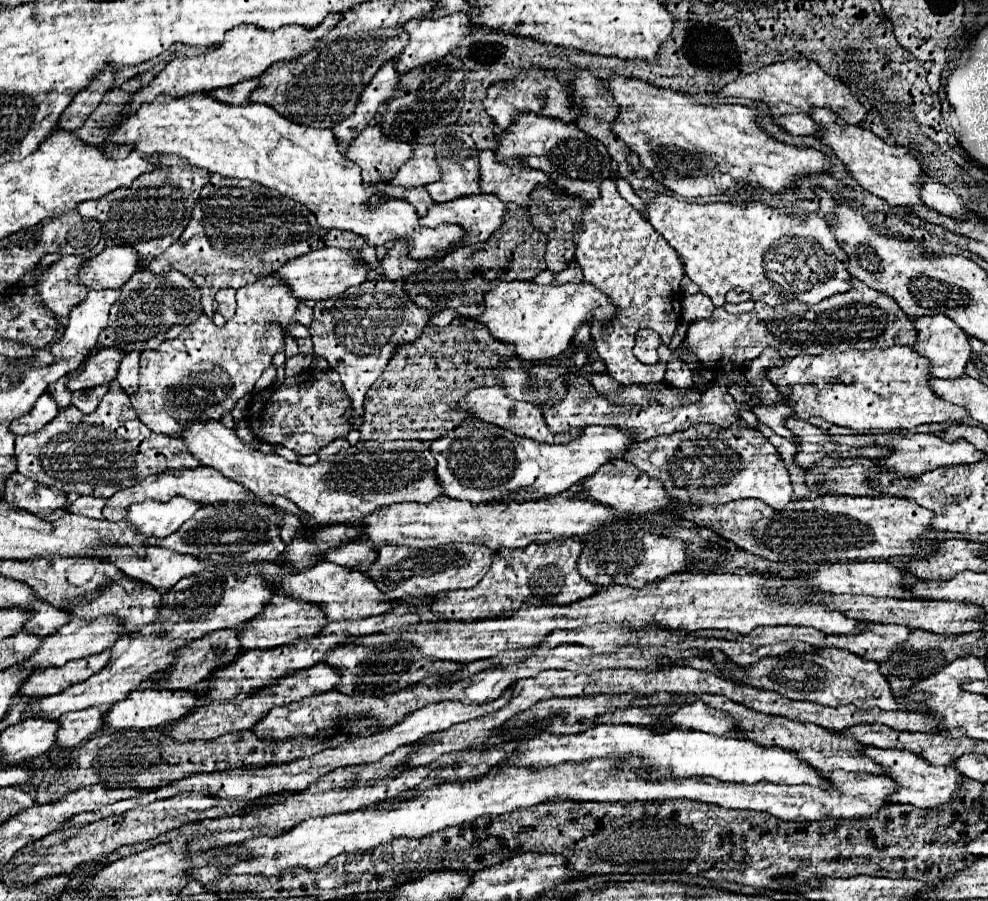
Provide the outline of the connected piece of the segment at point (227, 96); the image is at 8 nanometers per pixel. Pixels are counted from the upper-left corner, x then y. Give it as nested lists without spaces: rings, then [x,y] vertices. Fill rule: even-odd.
[[[260,78],[244,80],[240,84],[234,84],[228,88],[218,88],[216,92],[212,92],[212,96],[218,100],[224,100],[228,104],[244,104],[250,98],[250,94],[258,88],[258,84],[260,84]]]

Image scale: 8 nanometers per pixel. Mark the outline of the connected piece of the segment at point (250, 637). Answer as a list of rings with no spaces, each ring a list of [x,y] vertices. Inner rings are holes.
[[[274,594],[270,598],[270,602],[262,608],[262,612],[246,622],[246,630],[238,632],[238,640],[240,640],[240,646],[244,650],[254,650],[254,648],[268,650],[268,648],[276,648],[276,646],[282,646],[282,644],[292,644],[298,638],[314,636],[324,628],[326,622],[328,620],[318,606],[304,602],[304,600],[288,598],[284,594]]]

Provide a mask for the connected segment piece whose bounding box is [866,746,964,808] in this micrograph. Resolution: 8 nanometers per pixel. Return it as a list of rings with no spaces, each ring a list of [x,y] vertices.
[[[872,746],[866,752],[868,756],[872,756],[872,760],[886,766],[886,772],[888,772],[886,776],[898,782],[900,788],[890,798],[892,802],[898,802],[898,804],[914,804],[916,808],[938,808],[938,806],[948,804],[952,794],[960,790],[960,786],[964,784],[964,776],[958,774],[954,766],[928,764],[928,760],[924,760],[922,756],[916,756],[914,752],[882,750],[882,748],[872,748]]]

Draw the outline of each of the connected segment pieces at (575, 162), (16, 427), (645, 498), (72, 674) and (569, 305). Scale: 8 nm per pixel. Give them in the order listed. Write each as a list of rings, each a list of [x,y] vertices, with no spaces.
[[[538,114],[516,116],[512,128],[498,136],[496,156],[500,162],[516,160],[528,168],[546,172],[550,182],[556,184],[556,188],[566,190],[572,196],[580,196],[586,202],[600,198],[600,184],[612,172],[608,150],[600,140],[584,134],[574,124],[562,124],[560,120]]]
[[[44,392],[28,414],[16,418],[10,424],[10,430],[14,434],[30,434],[30,432],[36,432],[36,430],[44,428],[52,418],[56,418],[58,412],[60,410],[58,410],[56,400],[52,400],[52,396],[48,392]]]
[[[612,460],[600,466],[594,476],[590,476],[588,480],[582,480],[582,492],[600,504],[612,506],[624,516],[658,512],[662,508],[668,508],[668,504],[672,504],[668,494],[664,492],[664,486],[658,480],[648,478],[648,474],[638,470],[634,464],[628,464],[626,460]]]
[[[110,650],[108,652],[92,654],[92,656],[84,656],[80,660],[70,660],[64,666],[36,670],[28,678],[28,682],[24,684],[24,688],[20,690],[20,694],[26,694],[26,696],[58,694],[58,692],[66,690],[68,686],[84,682],[92,674],[100,672],[108,664],[108,660],[110,660]]]
[[[500,282],[494,290],[486,294],[486,310],[478,318],[484,326],[488,326],[490,334],[496,340],[510,342],[516,346],[516,354],[522,362],[538,362],[556,358],[562,354],[570,342],[574,340],[574,334],[580,330],[582,324],[598,322],[606,326],[616,318],[616,306],[604,292],[600,292],[592,284],[584,282],[568,282],[560,286],[542,286],[536,282]]]

